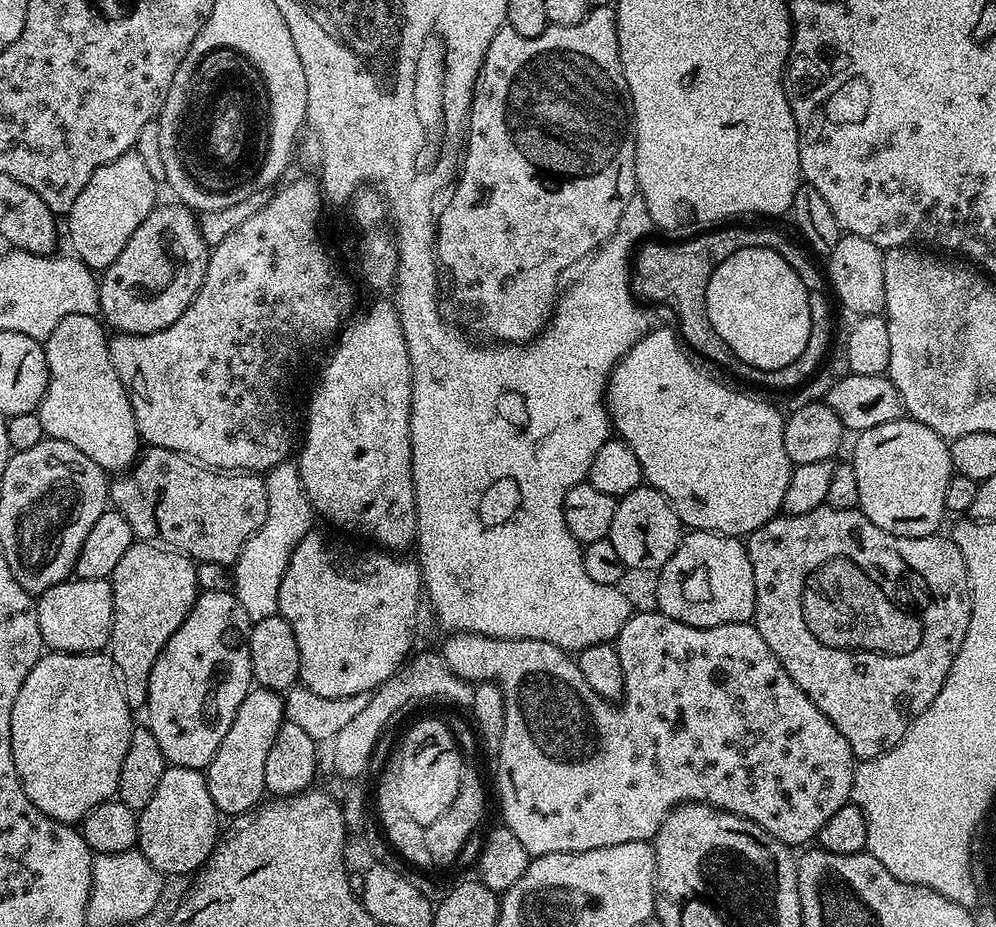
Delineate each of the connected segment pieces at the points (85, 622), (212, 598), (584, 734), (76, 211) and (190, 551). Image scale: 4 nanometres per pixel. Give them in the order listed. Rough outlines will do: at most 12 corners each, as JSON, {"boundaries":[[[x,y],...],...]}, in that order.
{"boundaries":[[[69,578],[39,593],[54,652],[104,652],[112,582]],[[201,591],[150,670],[146,727],[204,770],[254,687],[253,621]],[[637,611],[619,706],[545,640],[456,634],[495,682],[532,858],[676,805],[815,841],[848,739],[755,623]],[[135,150],[94,170],[66,213],[71,251],[116,261],[157,207]],[[143,449],[110,484],[137,541],[235,565],[265,477]]]}

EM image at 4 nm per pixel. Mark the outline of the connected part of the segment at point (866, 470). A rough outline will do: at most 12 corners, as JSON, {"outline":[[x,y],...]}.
{"outline":[[911,418],[855,437],[859,511],[895,536],[946,516],[949,441]]}

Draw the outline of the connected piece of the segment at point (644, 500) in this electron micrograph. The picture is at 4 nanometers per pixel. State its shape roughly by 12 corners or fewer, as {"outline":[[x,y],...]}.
{"outline":[[658,489],[619,497],[607,537],[625,569],[655,573],[682,525]]}

